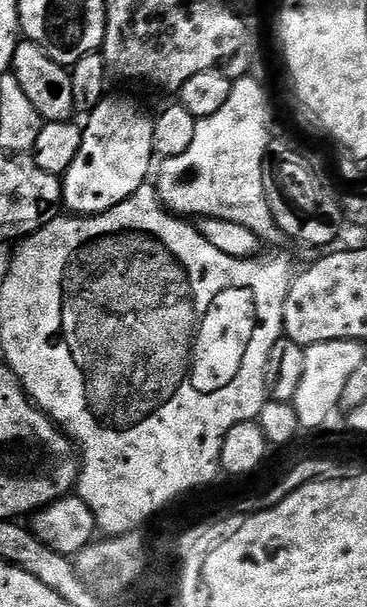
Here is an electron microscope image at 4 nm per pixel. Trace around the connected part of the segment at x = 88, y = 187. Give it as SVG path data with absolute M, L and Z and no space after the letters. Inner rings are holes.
M108 96L86 116L75 160L62 176L65 209L76 216L103 214L122 203L147 183L154 161L154 121L139 106L122 98Z

